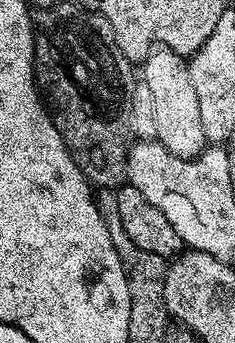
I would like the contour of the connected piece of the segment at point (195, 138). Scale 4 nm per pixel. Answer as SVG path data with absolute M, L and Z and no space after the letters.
M156 48L142 63L142 79L150 86L154 96L154 119L157 125L155 141L179 158L194 158L205 149L202 112L198 112L198 96L190 84L187 61L173 50Z

